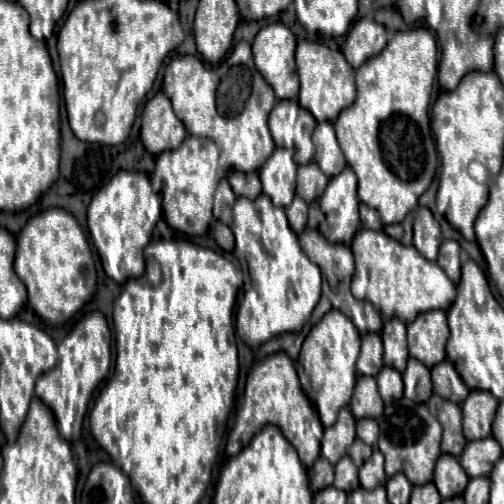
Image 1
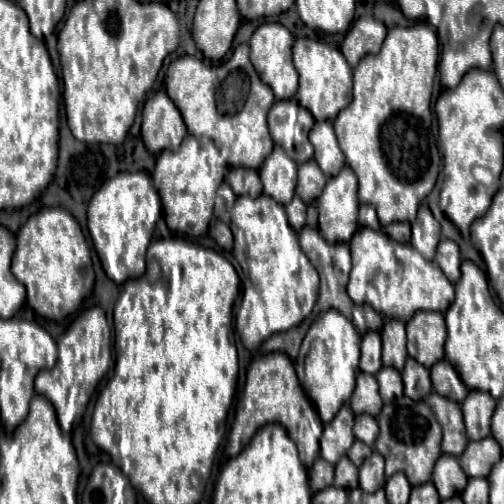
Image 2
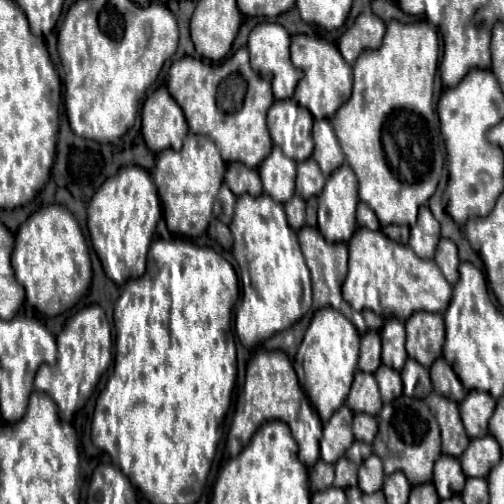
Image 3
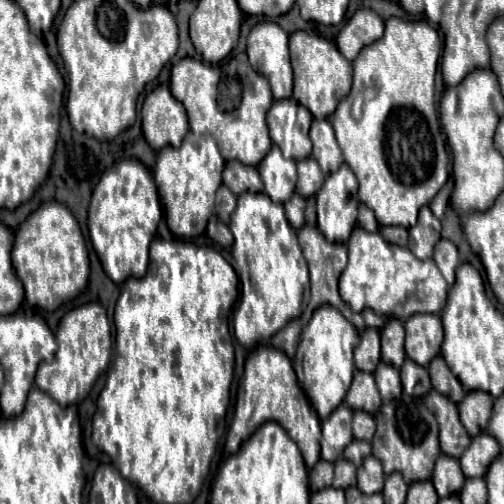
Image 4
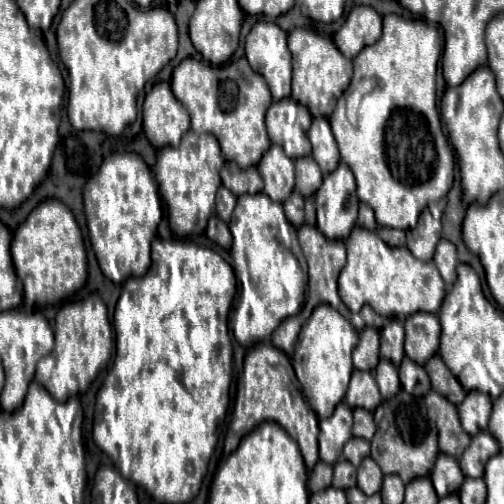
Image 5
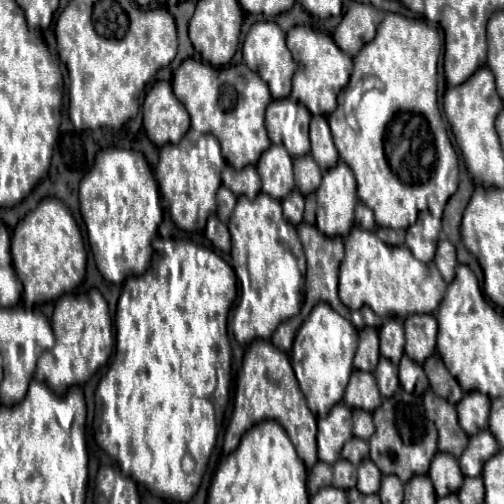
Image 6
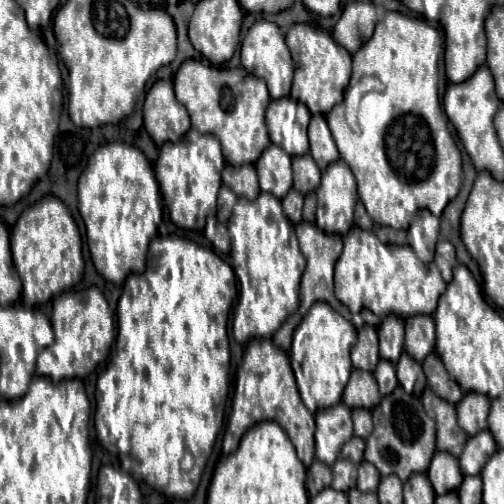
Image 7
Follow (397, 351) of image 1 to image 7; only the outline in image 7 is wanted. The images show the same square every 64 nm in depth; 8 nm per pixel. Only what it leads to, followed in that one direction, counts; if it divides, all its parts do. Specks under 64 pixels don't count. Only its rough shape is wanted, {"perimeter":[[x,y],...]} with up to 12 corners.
{"perimeter":[[404,320],[378,326],[380,356],[396,364],[404,350]]}

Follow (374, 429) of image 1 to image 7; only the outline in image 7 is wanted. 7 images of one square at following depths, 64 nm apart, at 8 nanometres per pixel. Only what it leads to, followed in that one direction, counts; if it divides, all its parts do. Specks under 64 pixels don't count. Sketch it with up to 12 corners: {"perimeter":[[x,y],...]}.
{"perimeter":[[352,410],[354,436],[372,432],[370,410]]}

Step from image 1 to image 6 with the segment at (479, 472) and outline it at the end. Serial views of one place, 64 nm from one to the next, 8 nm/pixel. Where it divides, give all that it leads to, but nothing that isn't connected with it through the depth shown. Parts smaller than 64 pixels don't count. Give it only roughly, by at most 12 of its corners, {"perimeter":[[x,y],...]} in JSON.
{"perimeter":[[492,432],[470,438],[460,456],[464,476],[480,476],[488,458],[498,452]]}

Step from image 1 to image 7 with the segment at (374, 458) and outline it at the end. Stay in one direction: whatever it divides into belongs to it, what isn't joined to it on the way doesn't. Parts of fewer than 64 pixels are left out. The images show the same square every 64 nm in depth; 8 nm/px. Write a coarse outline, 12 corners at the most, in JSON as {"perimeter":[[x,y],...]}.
{"perimeter":[[372,464],[358,466],[358,490],[376,492],[380,472]]}

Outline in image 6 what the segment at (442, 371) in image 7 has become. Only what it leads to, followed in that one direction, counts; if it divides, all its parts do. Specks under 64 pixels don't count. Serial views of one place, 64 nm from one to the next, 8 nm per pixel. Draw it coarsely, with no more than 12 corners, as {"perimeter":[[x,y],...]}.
{"perimeter":[[430,356],[424,370],[430,388],[456,404],[464,396],[440,356]]}

